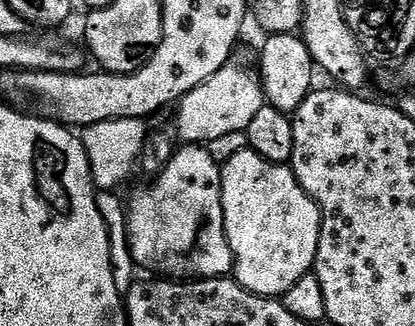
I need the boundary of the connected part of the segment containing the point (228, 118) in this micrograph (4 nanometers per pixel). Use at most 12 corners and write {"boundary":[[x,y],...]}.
{"boundary":[[236,62],[176,105],[185,146],[244,133],[265,106],[261,81]]}

